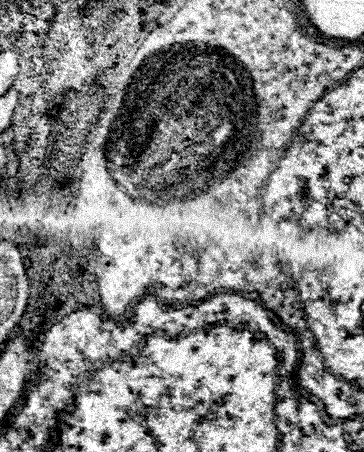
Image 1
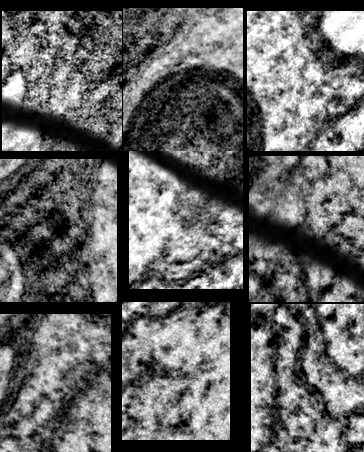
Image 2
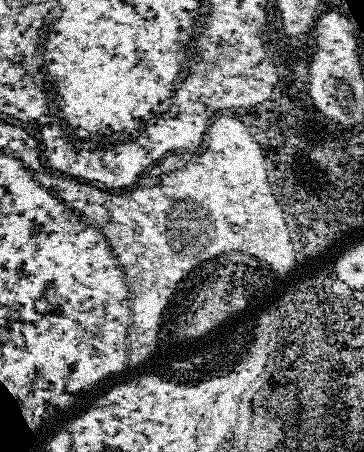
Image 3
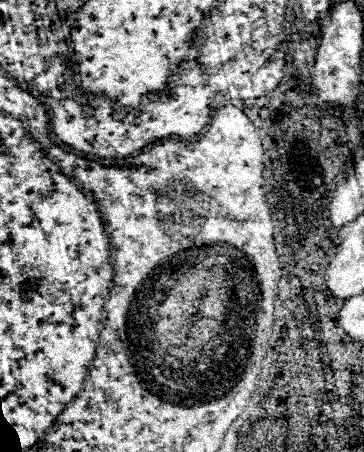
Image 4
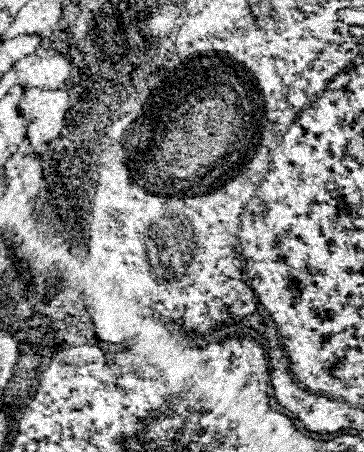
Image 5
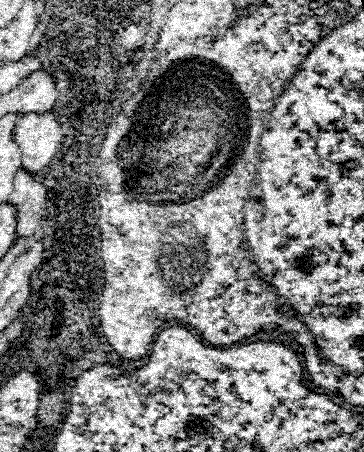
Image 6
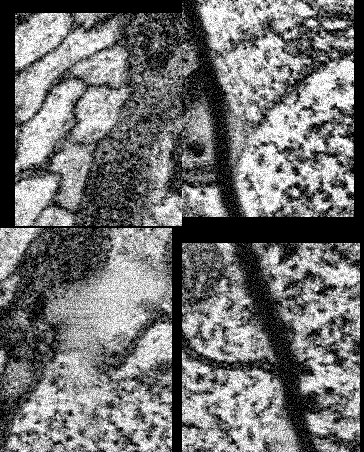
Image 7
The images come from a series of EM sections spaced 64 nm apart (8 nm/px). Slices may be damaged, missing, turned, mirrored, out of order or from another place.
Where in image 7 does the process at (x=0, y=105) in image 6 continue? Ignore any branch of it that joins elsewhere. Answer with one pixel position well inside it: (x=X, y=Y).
(x=109, y=66)

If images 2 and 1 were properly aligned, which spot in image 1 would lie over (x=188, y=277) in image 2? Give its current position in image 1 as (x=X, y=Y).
(x=183, y=307)

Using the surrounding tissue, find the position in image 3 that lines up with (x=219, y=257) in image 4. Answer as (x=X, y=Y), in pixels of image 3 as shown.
(x=233, y=265)

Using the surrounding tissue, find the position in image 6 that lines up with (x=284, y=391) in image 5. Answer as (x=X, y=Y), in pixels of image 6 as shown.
(x=322, y=371)

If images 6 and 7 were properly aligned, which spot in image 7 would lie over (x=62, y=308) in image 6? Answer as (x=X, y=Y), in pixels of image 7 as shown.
(x=50, y=279)

